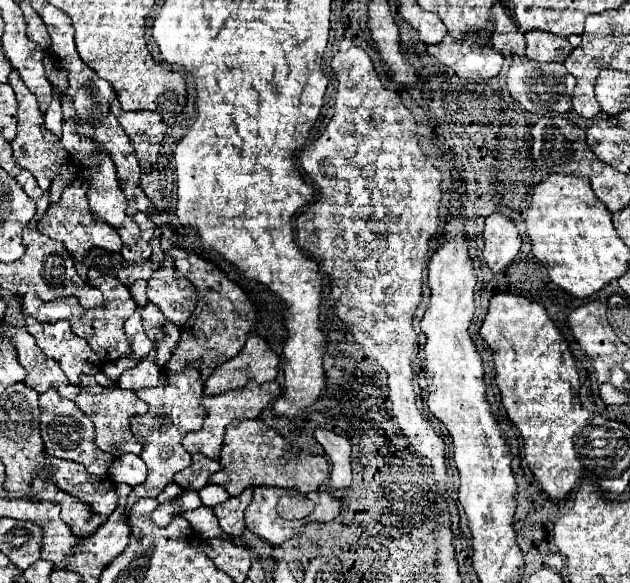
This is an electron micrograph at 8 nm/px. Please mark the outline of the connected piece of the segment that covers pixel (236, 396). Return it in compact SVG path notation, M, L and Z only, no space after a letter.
M249 381L243 389L237 389L237 391L227 391L227 393L221 393L221 395L215 395L215 397L203 397L201 403L207 411L205 415L205 421L203 421L203 427L195 433L189 433L183 437L183 447L191 453L191 451L197 451L205 457L211 457L211 459L219 459L219 453L221 453L221 447L223 447L223 435L225 435L225 429L227 425L231 425L233 421L243 421L243 419L255 419L259 417L261 409L267 407L275 397L279 397L279 385L275 381L271 383L263 383L263 385L257 385L255 381Z

